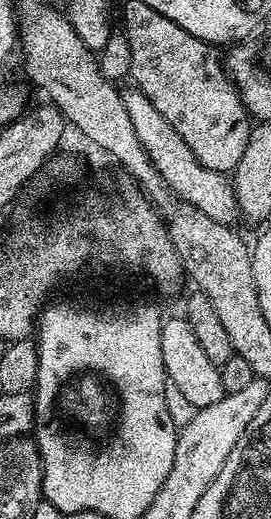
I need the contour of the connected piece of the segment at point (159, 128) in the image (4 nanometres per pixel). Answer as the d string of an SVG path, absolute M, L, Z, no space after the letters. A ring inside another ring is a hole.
M129 90L122 91L124 109L128 111L136 138L144 147L144 153L148 153L148 157L152 159L156 173L160 173L162 180L179 199L188 201L188 205L200 209L200 213L208 213L212 221L233 224L239 218L233 182L223 172L200 165L200 161L196 161L196 153L192 153L188 145L184 145L184 137L180 137L180 133L176 133L176 129L168 125L168 120L161 115L160 109L156 109L156 105L152 105L152 101L148 101L142 91Z

